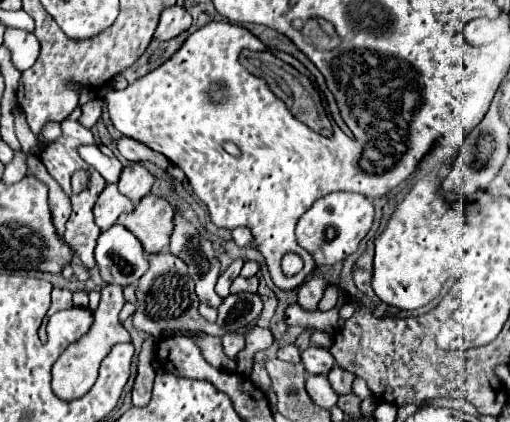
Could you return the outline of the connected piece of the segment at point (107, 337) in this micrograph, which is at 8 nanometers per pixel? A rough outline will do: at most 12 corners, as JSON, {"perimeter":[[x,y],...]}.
{"perimeter":[[122,287],[100,290],[94,328],[70,344],[52,368],[52,390],[84,396],[98,366],[118,342]]}

